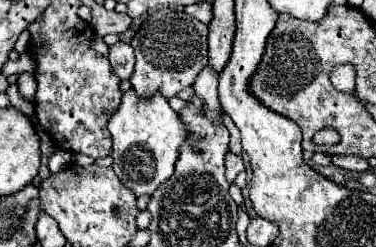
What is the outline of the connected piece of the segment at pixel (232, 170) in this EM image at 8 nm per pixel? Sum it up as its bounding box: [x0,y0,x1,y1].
[225,150,243,184]

